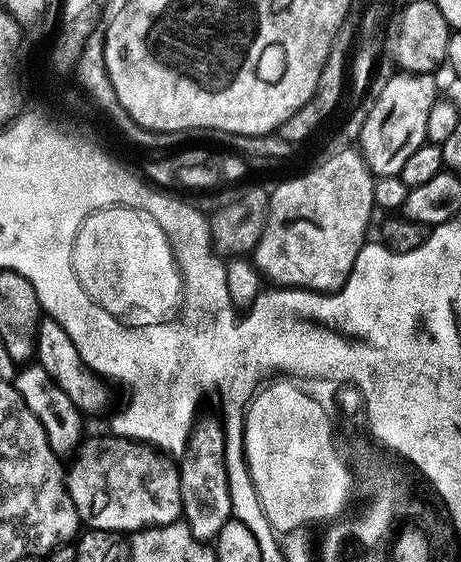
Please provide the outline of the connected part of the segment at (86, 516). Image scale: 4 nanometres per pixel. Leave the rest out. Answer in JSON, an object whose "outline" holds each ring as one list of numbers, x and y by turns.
{"outline":[[114,438,103,444,87,439,79,447,72,463,69,465,66,478,66,489,70,491,72,502,78,511,78,519,87,529,100,532,130,534,139,526,151,523,150,516,162,516,165,512,177,509,182,503,181,474,179,465,166,452,159,450,153,444,141,440]]}

